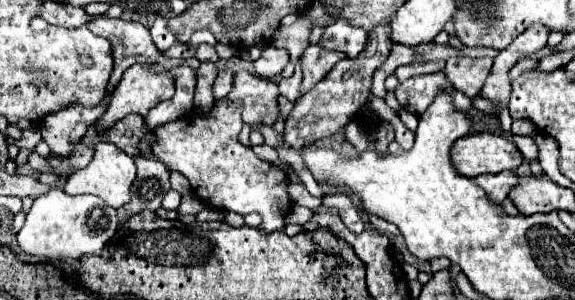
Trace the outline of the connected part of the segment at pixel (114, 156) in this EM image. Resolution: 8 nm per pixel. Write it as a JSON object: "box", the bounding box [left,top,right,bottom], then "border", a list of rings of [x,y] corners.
{"box":[63,141,135,209],"border":[[[101,141],[101,143],[95,145],[95,153],[93,153],[91,163],[85,169],[75,171],[73,175],[69,175],[63,189],[69,195],[81,195],[81,193],[97,195],[103,201],[107,201],[111,207],[119,209],[121,205],[125,205],[129,201],[129,187],[131,187],[133,179],[135,179],[135,163],[133,163],[133,157],[127,155],[125,151],[121,151],[117,145]]]}

